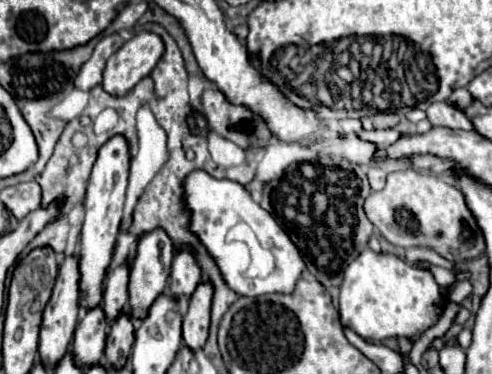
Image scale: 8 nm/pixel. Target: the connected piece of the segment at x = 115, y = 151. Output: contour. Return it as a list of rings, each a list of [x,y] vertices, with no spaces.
[[[111,136],[99,150],[97,162],[93,166],[87,196],[85,196],[85,222],[81,228],[81,250],[79,250],[79,270],[81,270],[81,304],[85,308],[93,308],[101,302],[101,282],[107,274],[111,252],[115,246],[115,238],[119,234],[119,224],[123,218],[123,204],[127,192],[127,178],[129,178],[129,144],[125,136]]]

